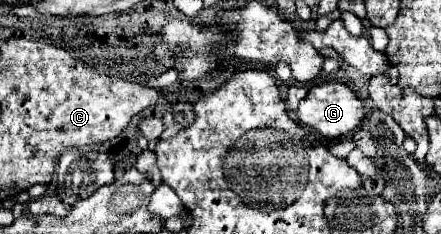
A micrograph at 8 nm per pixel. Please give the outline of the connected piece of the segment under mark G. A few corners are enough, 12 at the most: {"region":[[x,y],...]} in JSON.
{"region":[[345,84],[311,88],[301,124],[337,140],[361,126],[365,108]]}

